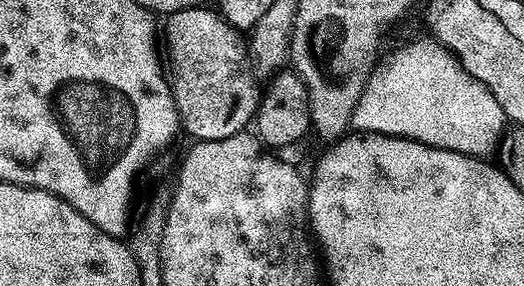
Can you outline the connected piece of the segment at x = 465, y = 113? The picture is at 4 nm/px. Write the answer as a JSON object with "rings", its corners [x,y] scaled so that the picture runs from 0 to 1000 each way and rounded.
{"rings":[[[830,133],[794,136],[763,164],[740,210],[719,217],[698,311],[672,385],[670,441],[681,462],[758,472],[836,521],[931,549],[964,483],[966,420],[943,325],[920,297]]]}

